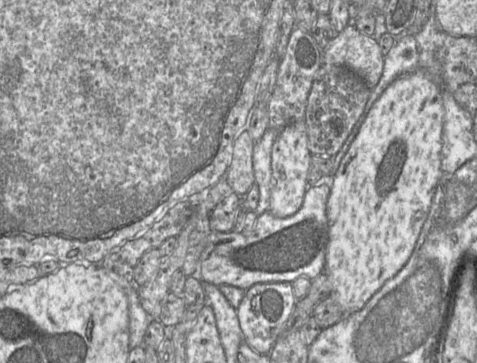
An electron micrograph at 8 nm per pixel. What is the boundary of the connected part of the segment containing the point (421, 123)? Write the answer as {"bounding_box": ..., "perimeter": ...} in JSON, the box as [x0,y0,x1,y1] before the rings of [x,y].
{"bounding_box":[323,70,443,315],"perimeter":[[[416,70],[398,77],[374,102],[336,174],[330,179],[329,233],[323,272],[331,283],[329,296],[333,296],[344,315],[362,309],[409,260],[439,181],[443,120],[442,90],[428,73]]]}

